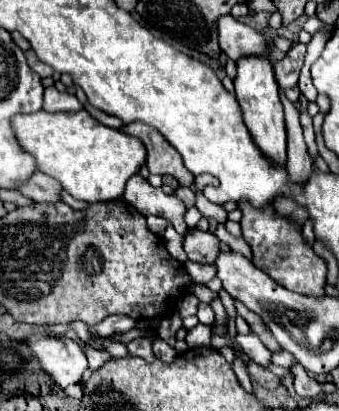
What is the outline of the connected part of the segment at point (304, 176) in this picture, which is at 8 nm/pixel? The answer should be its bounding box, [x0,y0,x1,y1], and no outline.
[280,92,312,184]

